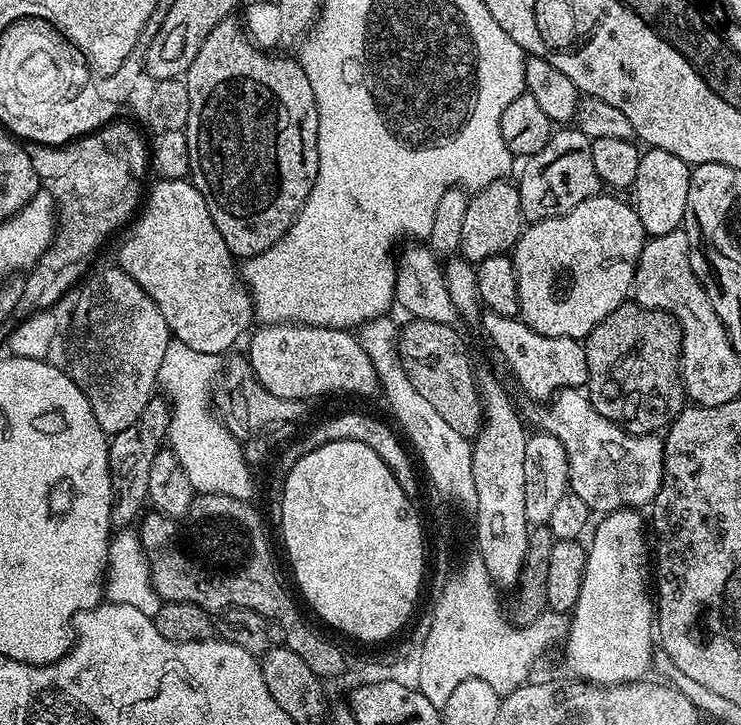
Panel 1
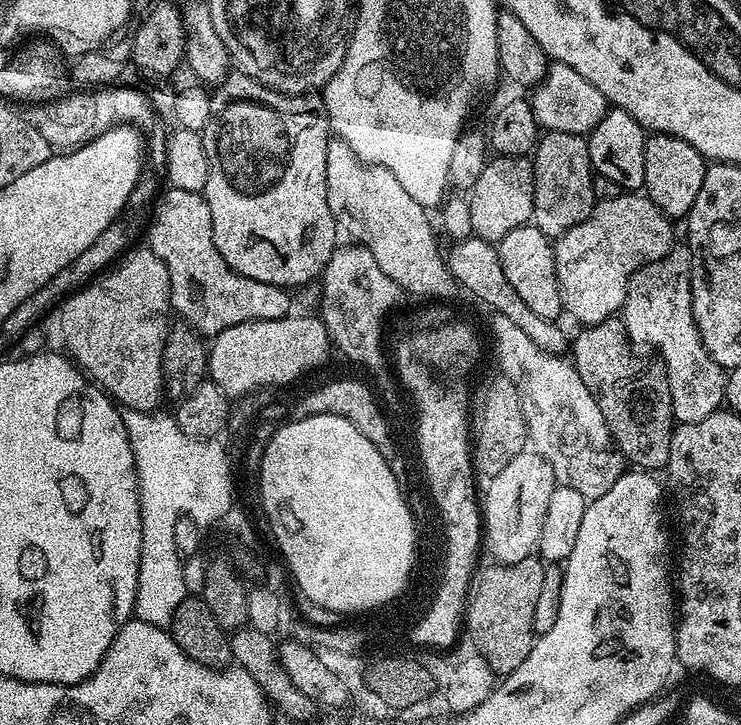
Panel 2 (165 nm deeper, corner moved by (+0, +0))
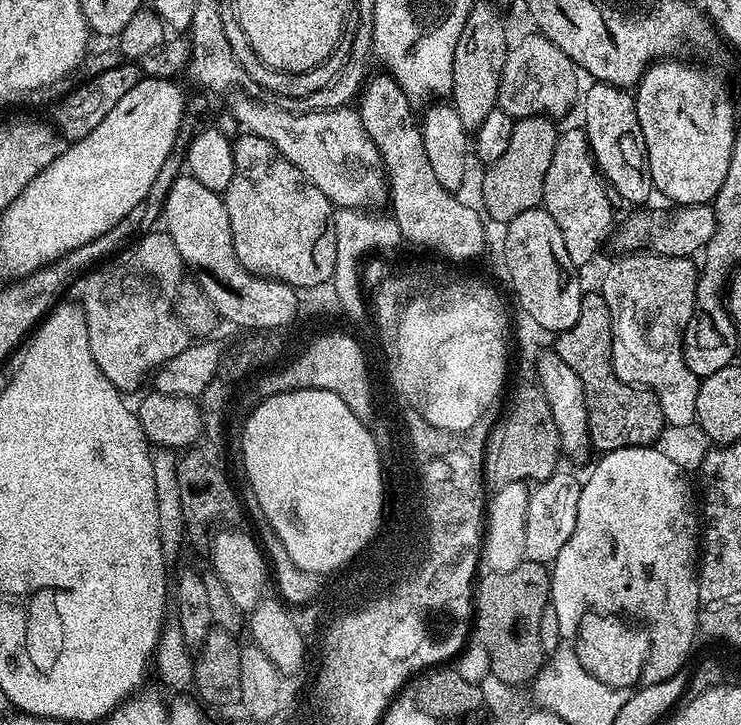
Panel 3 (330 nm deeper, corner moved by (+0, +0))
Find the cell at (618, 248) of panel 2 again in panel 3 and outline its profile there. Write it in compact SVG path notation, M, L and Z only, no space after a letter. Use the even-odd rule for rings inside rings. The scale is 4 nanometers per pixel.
M689 204L677 207L676 212L669 216L663 216L660 212L644 212L648 210L636 210L632 217L624 225L617 227L614 232L614 240L624 247L625 253L631 254L637 250L647 250L658 256L686 256L695 257L697 253L707 246L716 229L716 209L712 204Z

